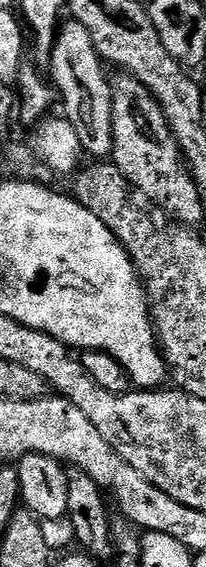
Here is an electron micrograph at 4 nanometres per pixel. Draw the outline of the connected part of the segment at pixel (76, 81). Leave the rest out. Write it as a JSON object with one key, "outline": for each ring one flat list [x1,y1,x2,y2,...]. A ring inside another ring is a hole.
{"outline":[[74,21,64,22,55,39,49,75,61,96,61,107,63,103,64,109,67,110,65,118,76,129,84,152,99,161,106,160,114,147,111,85,109,75,103,70,105,64,95,52,93,37,89,37,89,29]]}

